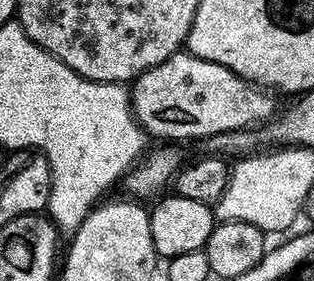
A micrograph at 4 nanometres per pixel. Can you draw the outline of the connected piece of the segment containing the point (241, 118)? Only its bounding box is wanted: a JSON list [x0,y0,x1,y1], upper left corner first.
[130,52,276,140]

